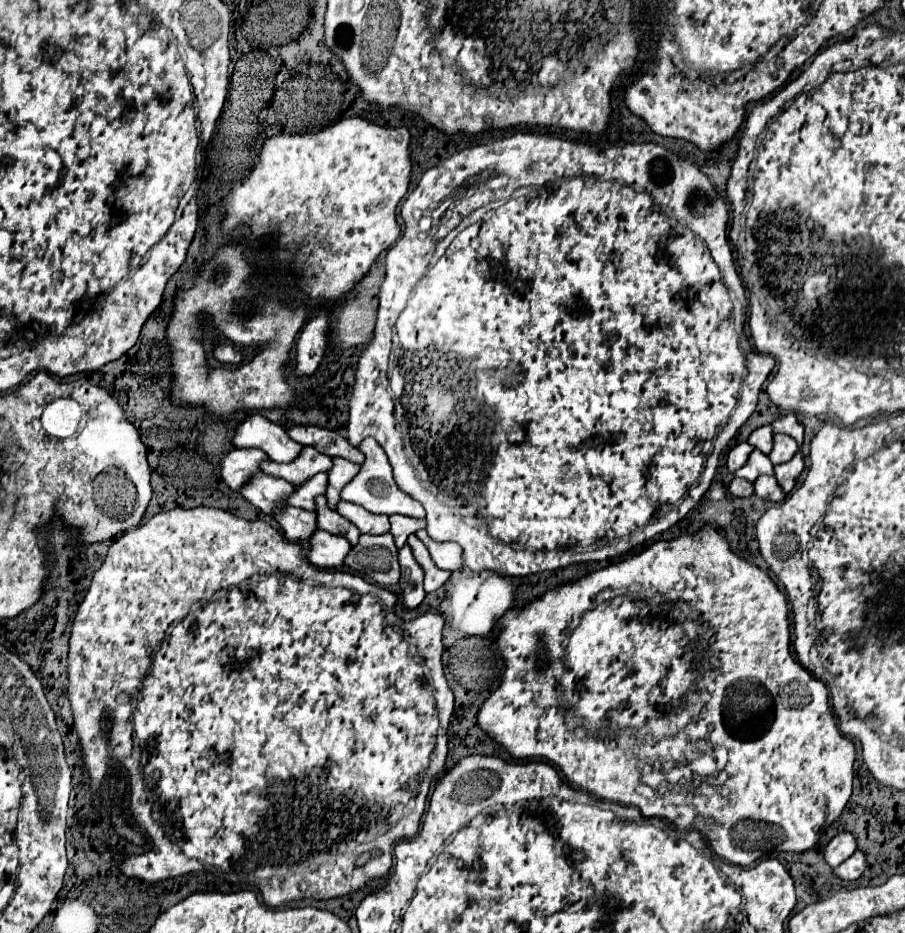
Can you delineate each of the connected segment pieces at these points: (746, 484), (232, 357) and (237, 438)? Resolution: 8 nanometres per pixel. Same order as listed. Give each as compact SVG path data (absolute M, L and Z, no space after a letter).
M734 477L732 483L730 483L730 493L732 495L752 495L754 493L754 485L750 481Z
M230 343L218 345L218 347L214 349L214 355L216 355L216 359L222 361L222 363L240 363L240 361L242 361L240 351L234 349L234 345L230 345Z
M260 413L250 415L236 429L232 443L234 443L234 447L258 447L276 463L294 461L300 455L300 449L304 447L304 445L292 441L284 427L270 423Z

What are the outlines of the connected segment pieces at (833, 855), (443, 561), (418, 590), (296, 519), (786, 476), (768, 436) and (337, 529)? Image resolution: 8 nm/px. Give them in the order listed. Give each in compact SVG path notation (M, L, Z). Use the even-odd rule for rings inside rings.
M838 833L826 847L824 857L830 867L838 867L842 861L846 861L856 851L856 839L852 833Z
M420 529L416 533L416 537L428 547L434 563L440 567L440 569L448 569L448 571L456 571L464 565L464 559L462 559L462 549L460 545L456 543L436 543L428 537L426 529Z
M404 545L400 549L400 587L402 587L402 603L406 609L416 609L422 599L426 597L424 591L424 571L420 569L418 561L412 557L410 545Z
M284 507L274 517L290 541L308 539L316 531L316 513L314 511L306 511L306 509L298 509L298 507Z
M800 451L788 463L782 463L782 465L774 467L774 475L778 479L778 485L784 489L784 493L790 493L794 489L796 479L800 477L802 469L804 469L804 461L802 461Z
M770 425L758 427L756 431L750 433L748 443L750 443L752 447L760 449L764 455L768 455L768 453L772 451L772 427L770 427Z
M324 495L316 497L316 513L318 513L318 529L324 529L334 535L342 535L350 541L350 545L356 545L362 533L356 529L356 525L352 525L350 521L340 517L340 513L330 509Z

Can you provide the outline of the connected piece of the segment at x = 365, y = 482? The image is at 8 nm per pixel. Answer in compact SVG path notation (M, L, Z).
M367 437L360 447L358 447L364 455L366 455L366 461L362 463L362 469L360 473L342 489L340 497L344 501L352 501L352 503L358 503L362 507L366 507L368 511L372 513L382 513L386 511L386 515L408 515L408 517L424 517L424 507L414 499L414 497L408 497L408 493L400 491L400 487L396 485L394 477L392 477L392 467L390 467L390 461L386 457L386 451L374 441L374 438Z

